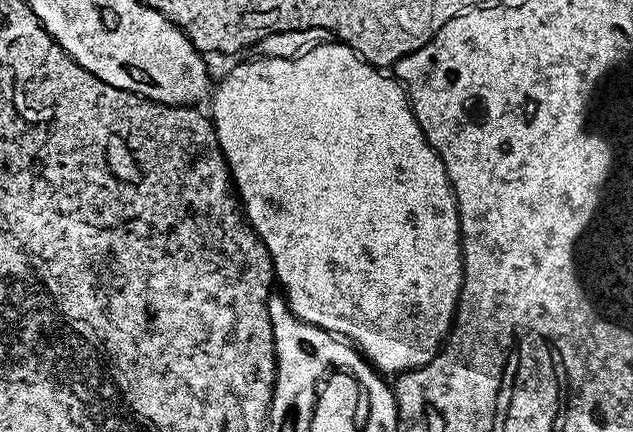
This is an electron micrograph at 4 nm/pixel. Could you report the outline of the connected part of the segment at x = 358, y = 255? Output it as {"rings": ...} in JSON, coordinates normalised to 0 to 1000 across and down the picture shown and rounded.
{"rings":[[[507,65],[420,79],[420,88],[401,104],[401,120],[417,130],[412,139],[373,148],[344,185],[332,222],[332,275],[341,294],[341,317],[384,495],[427,588],[434,646],[441,664],[442,657],[449,664],[445,683],[455,699],[457,718],[477,745],[513,759],[517,769],[555,792],[596,861],[630,866],[676,840],[714,766],[727,664],[733,650],[733,600],[727,595],[727,498],[720,484],[714,424],[708,419],[692,356],[676,336],[670,303],[660,292],[637,204],[618,174],[578,146],[551,102],[526,93],[524,74]]]}

